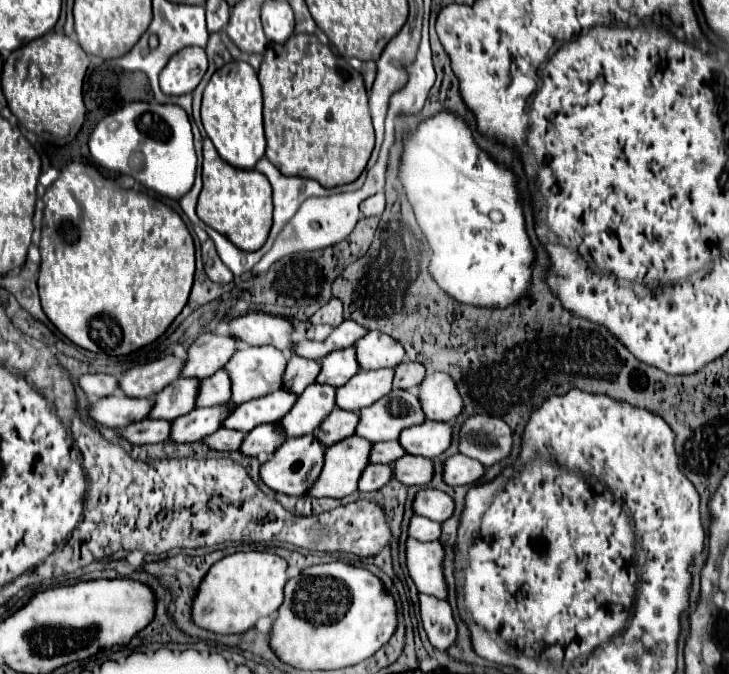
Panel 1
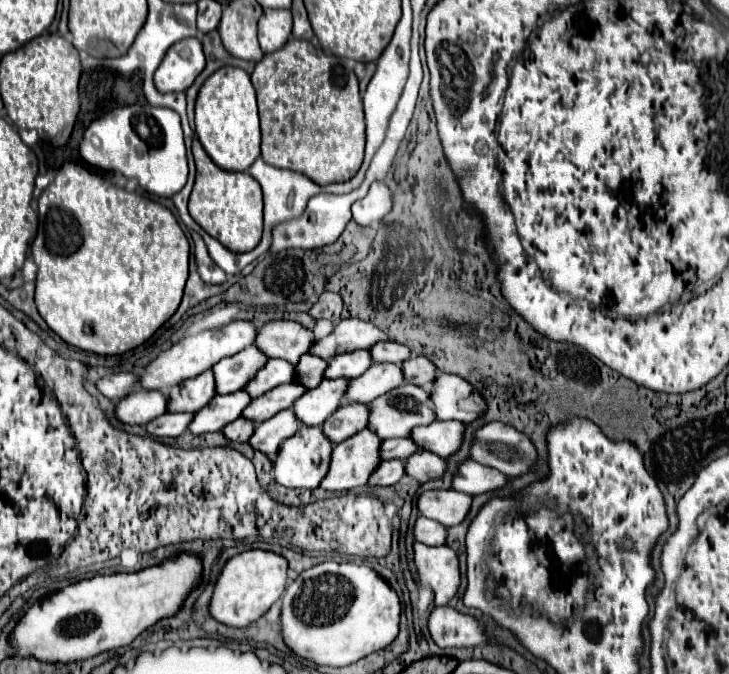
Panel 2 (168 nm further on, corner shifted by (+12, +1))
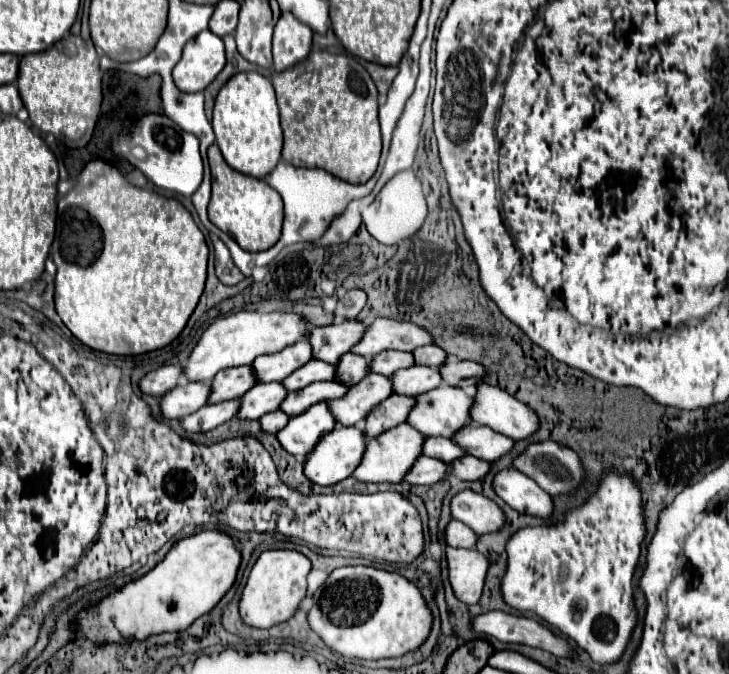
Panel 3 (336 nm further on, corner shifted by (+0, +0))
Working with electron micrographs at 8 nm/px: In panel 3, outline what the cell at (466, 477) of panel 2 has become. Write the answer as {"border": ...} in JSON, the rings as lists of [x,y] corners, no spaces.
{"border":[[[516,469],[498,471],[494,475],[492,489],[498,497],[502,497],[512,509],[520,513],[530,513],[538,517],[548,517],[552,513],[550,495]]]}

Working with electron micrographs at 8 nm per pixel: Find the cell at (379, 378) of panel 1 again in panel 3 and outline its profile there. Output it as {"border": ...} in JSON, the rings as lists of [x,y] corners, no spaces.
{"border":[[[426,365],[406,367],[404,371],[396,371],[396,375],[390,375],[390,379],[392,379],[392,391],[408,397],[426,393],[442,385],[442,379],[436,367],[426,367]]]}

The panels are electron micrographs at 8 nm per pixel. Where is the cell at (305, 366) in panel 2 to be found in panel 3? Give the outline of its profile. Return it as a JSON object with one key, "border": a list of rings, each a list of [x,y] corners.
{"border":[[[348,353],[336,365],[336,381],[346,383],[346,387],[358,383],[366,375],[368,375],[368,361],[364,357],[360,357],[360,355]]]}

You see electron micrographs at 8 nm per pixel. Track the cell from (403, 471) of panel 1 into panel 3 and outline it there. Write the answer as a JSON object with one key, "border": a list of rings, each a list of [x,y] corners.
{"border":[[[464,455],[464,459],[456,459],[456,463],[448,463],[452,467],[452,475],[450,477],[458,477],[458,479],[468,479],[468,481],[474,481],[474,479],[480,479],[488,473],[490,469],[490,463],[488,461],[482,461],[482,459],[476,459],[476,457],[470,457],[470,455]]]}

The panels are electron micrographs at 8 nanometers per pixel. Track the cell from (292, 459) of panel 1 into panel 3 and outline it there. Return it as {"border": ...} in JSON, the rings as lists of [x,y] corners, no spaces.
{"border":[[[336,425],[336,431],[330,431],[328,435],[324,435],[324,439],[320,439],[320,443],[316,443],[316,447],[310,451],[306,463],[304,463],[304,475],[322,487],[328,485],[336,485],[340,481],[344,481],[346,477],[352,475],[352,471],[358,467],[360,457],[364,453],[364,435],[358,427],[342,427]]]}

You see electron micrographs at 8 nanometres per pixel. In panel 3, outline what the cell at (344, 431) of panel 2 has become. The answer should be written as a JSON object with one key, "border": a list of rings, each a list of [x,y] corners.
{"border":[[[390,395],[384,403],[378,403],[368,417],[364,419],[364,437],[372,439],[380,433],[384,433],[386,429],[392,429],[400,423],[406,421],[410,409],[414,405],[412,397],[404,397],[404,395]]]}

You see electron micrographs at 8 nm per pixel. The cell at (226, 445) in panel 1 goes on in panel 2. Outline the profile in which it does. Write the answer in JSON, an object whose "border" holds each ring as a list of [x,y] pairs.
{"border":[[[238,418],[234,422],[230,422],[222,432],[226,434],[228,440],[236,440],[236,442],[248,442],[250,436],[254,434],[256,422],[248,420],[248,418]]]}

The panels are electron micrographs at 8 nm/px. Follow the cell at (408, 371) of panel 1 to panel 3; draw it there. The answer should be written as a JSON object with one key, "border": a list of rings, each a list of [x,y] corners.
{"border":[[[446,361],[444,367],[438,369],[444,383],[460,389],[474,389],[478,379],[482,379],[484,369],[474,361]]]}

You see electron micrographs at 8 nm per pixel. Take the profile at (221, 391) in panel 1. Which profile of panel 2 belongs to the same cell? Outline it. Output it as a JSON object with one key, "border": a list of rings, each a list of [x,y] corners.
{"border":[[[250,346],[248,350],[242,350],[232,358],[220,360],[212,368],[216,374],[218,394],[230,394],[230,392],[242,390],[266,366],[268,360],[270,358],[256,346]]]}

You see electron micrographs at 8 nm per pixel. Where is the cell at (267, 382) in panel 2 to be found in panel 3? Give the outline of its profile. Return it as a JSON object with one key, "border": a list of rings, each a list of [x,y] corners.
{"border":[[[310,359],[304,367],[296,369],[296,373],[288,375],[288,379],[284,379],[282,383],[284,383],[284,389],[298,391],[300,387],[306,387],[310,383],[334,379],[334,371],[336,371],[336,367],[332,367],[324,361],[318,361],[318,359]]]}

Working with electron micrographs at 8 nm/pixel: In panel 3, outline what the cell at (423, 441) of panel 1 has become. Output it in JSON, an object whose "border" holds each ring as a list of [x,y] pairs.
{"border":[[[466,423],[464,427],[460,427],[460,431],[456,431],[452,441],[458,441],[464,447],[464,453],[484,461],[496,461],[500,455],[508,453],[514,445],[514,441],[508,439],[506,435],[500,435],[476,423]]]}

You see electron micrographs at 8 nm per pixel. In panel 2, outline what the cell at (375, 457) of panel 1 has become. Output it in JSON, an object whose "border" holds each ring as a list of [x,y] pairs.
{"border":[[[394,438],[394,440],[384,440],[384,446],[380,448],[380,454],[384,454],[384,460],[388,458],[410,458],[412,454],[420,452],[418,444],[410,438]]]}

